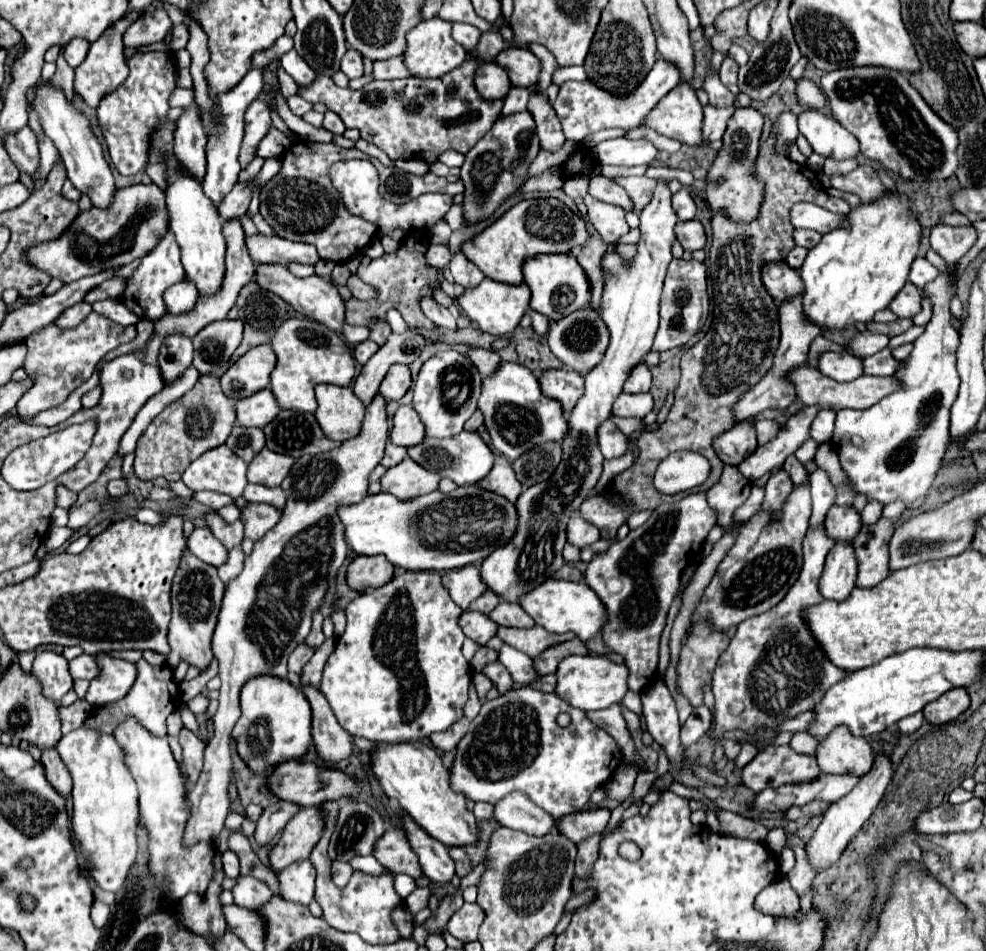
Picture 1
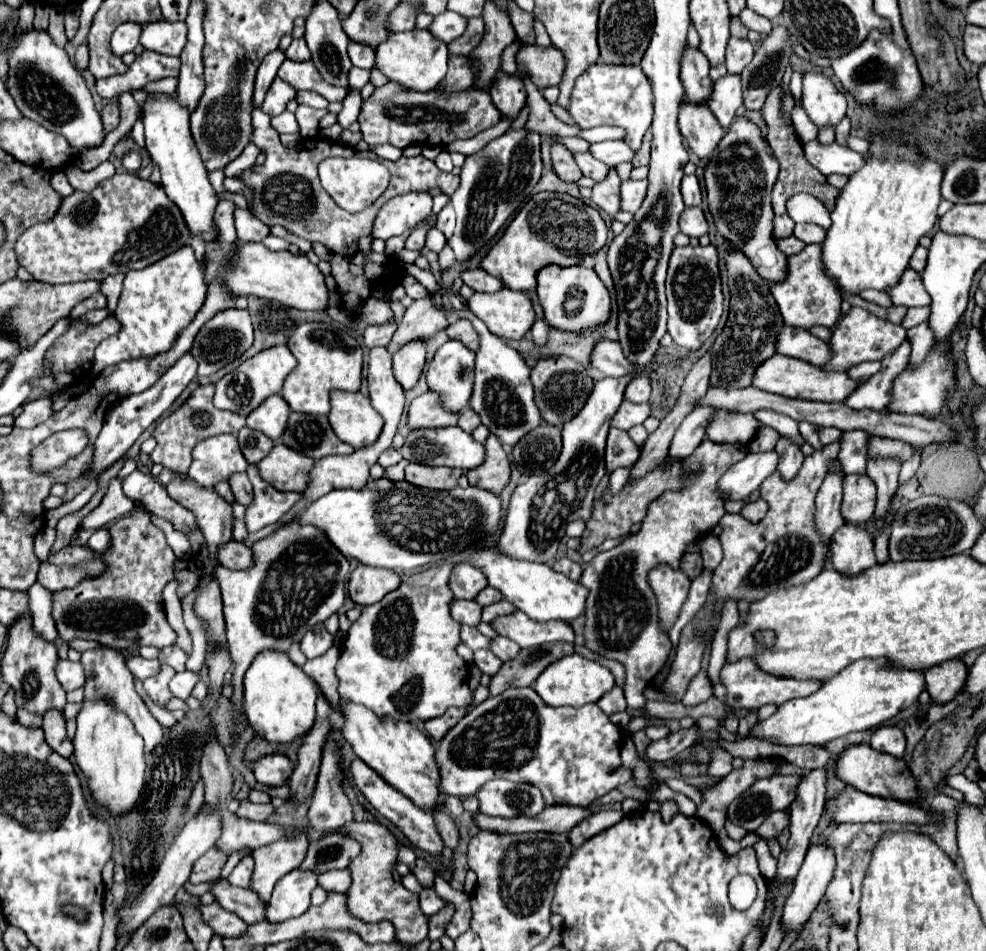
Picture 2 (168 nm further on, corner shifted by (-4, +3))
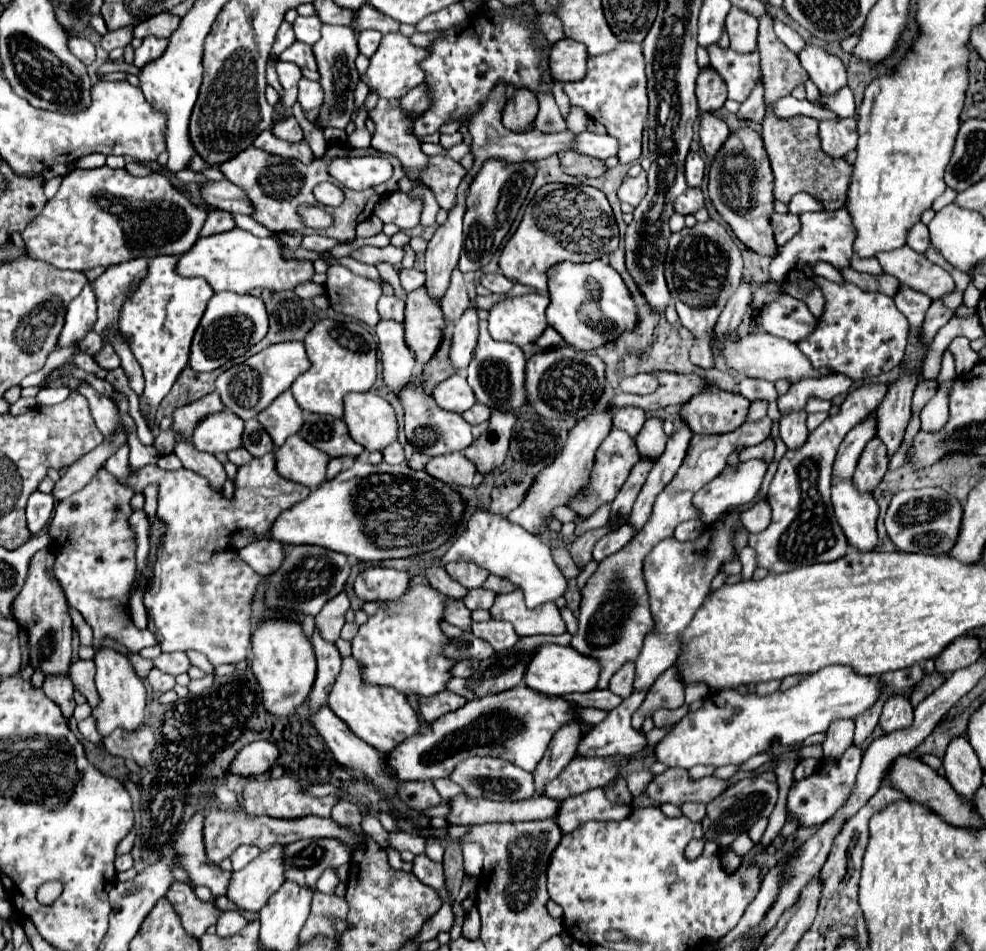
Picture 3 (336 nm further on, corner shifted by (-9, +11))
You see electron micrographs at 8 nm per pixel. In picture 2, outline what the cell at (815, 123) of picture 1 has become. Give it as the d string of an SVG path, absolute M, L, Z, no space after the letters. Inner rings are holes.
M816 71L804 73L802 105L818 127L828 123L838 125L838 121L846 115L846 97L836 89L832 79Z

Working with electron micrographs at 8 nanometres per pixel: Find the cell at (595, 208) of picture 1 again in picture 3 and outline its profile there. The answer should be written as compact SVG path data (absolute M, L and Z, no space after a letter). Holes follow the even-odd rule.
M619 43L611 53L589 57L587 73L581 81L565 83L565 93L571 99L571 105L579 105L585 113L605 125L607 133L619 139L619 163L635 163L641 155L641 137L647 121L647 77L641 45L637 43Z

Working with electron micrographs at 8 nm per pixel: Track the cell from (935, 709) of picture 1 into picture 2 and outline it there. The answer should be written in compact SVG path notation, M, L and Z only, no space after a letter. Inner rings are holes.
M952 659L928 669L924 675L932 701L948 703L962 691L962 685L968 677L968 667L962 663L962 659Z

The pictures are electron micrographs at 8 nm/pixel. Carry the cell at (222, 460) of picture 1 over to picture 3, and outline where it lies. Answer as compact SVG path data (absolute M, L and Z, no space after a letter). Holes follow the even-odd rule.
M221 411L203 419L193 435L193 445L205 453L229 453L241 447L243 421L235 417L231 411Z

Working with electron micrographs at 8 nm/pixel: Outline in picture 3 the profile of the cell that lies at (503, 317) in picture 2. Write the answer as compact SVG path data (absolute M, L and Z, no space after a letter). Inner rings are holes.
M529 293L505 297L489 309L489 333L497 341L511 341L519 347L533 343L547 327L545 309L549 297Z

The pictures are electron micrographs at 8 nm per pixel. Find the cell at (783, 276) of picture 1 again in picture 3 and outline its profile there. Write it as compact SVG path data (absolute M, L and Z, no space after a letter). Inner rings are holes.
M751 129L731 131L725 145L719 149L717 157L709 169L709 197L713 207L733 229L735 237L751 251L763 257L777 255L777 243L771 229L771 215L775 213L773 197L773 173L769 169L769 157L765 153L765 143L761 135Z

